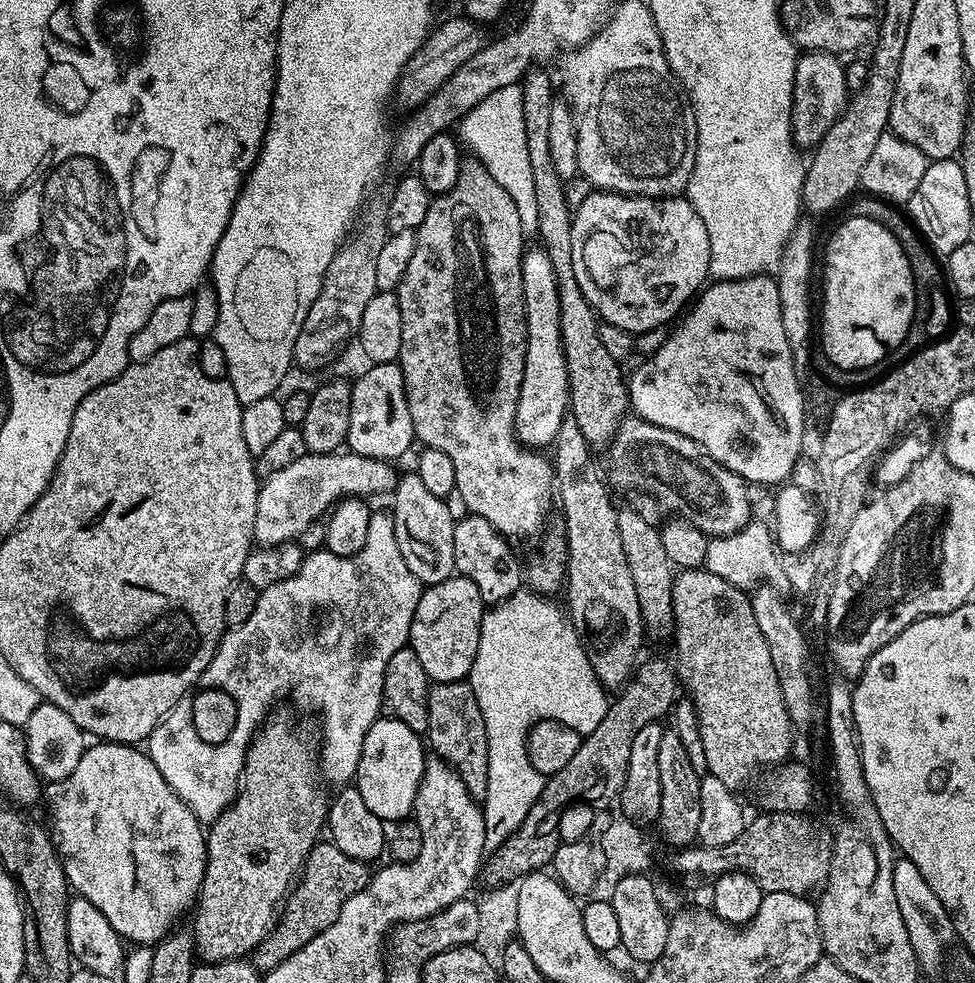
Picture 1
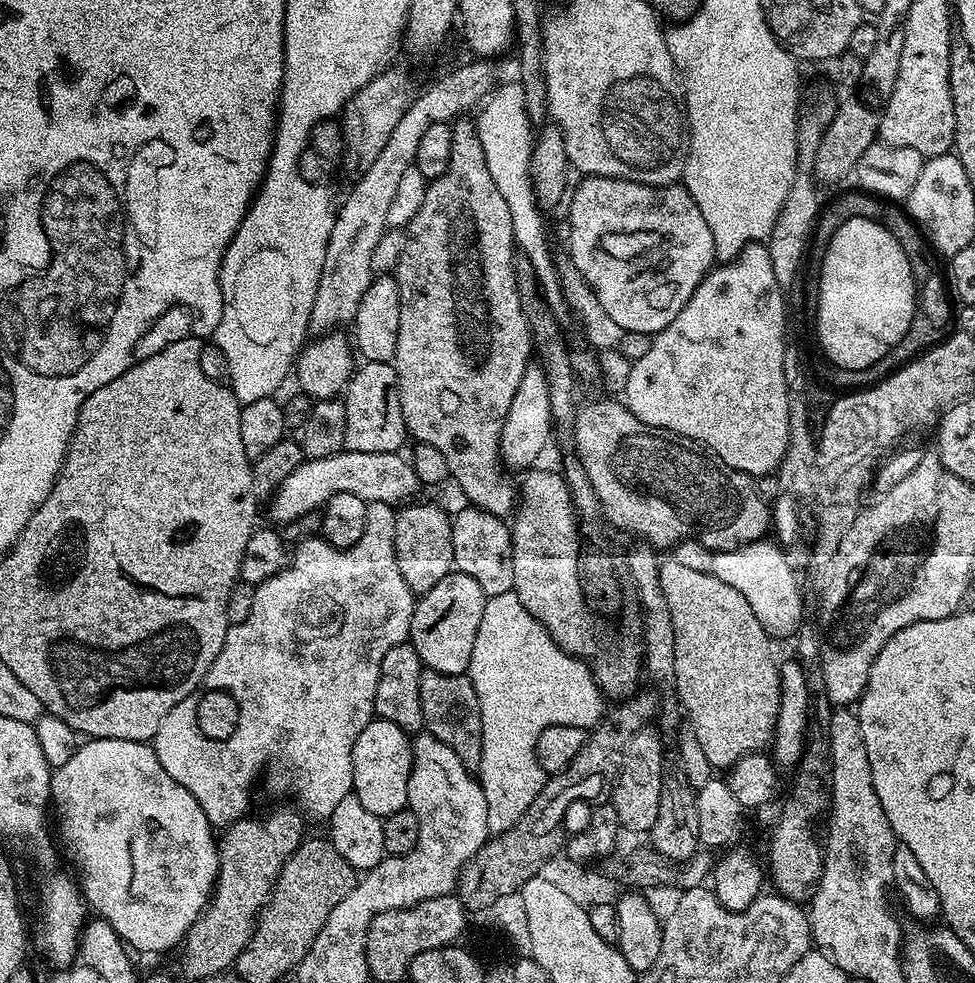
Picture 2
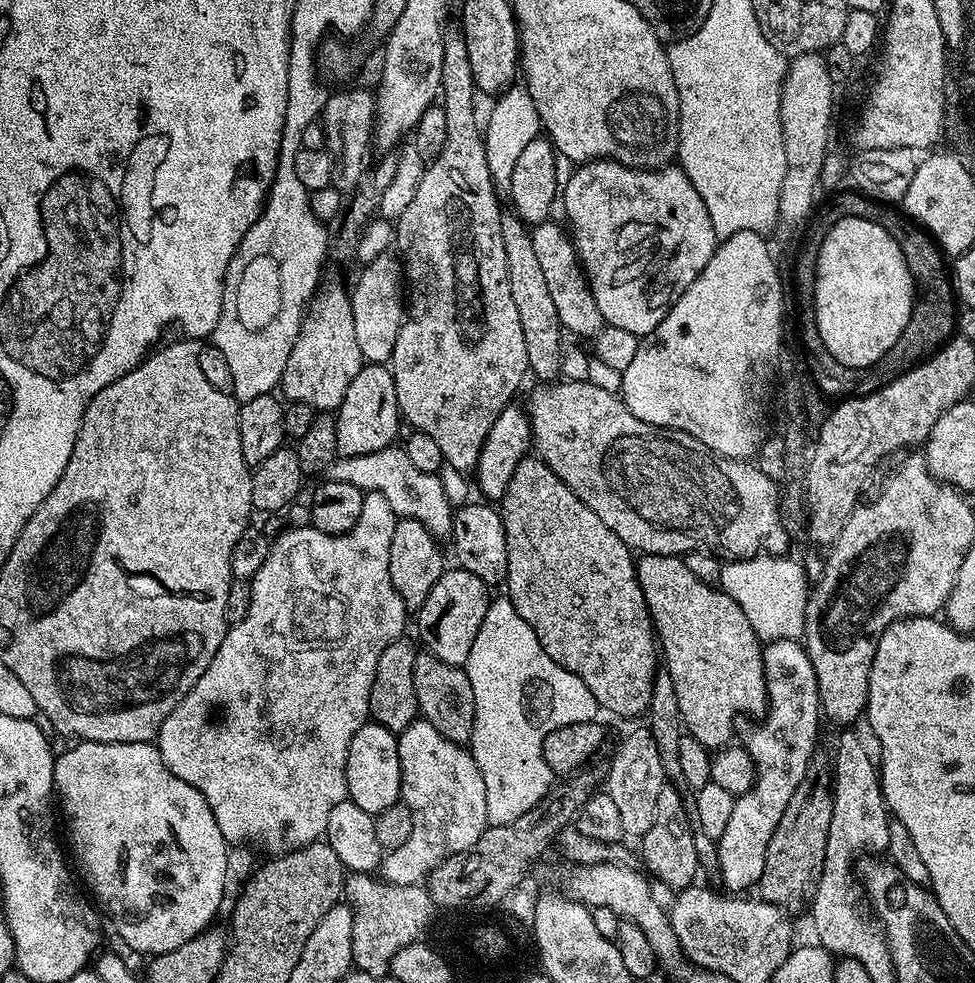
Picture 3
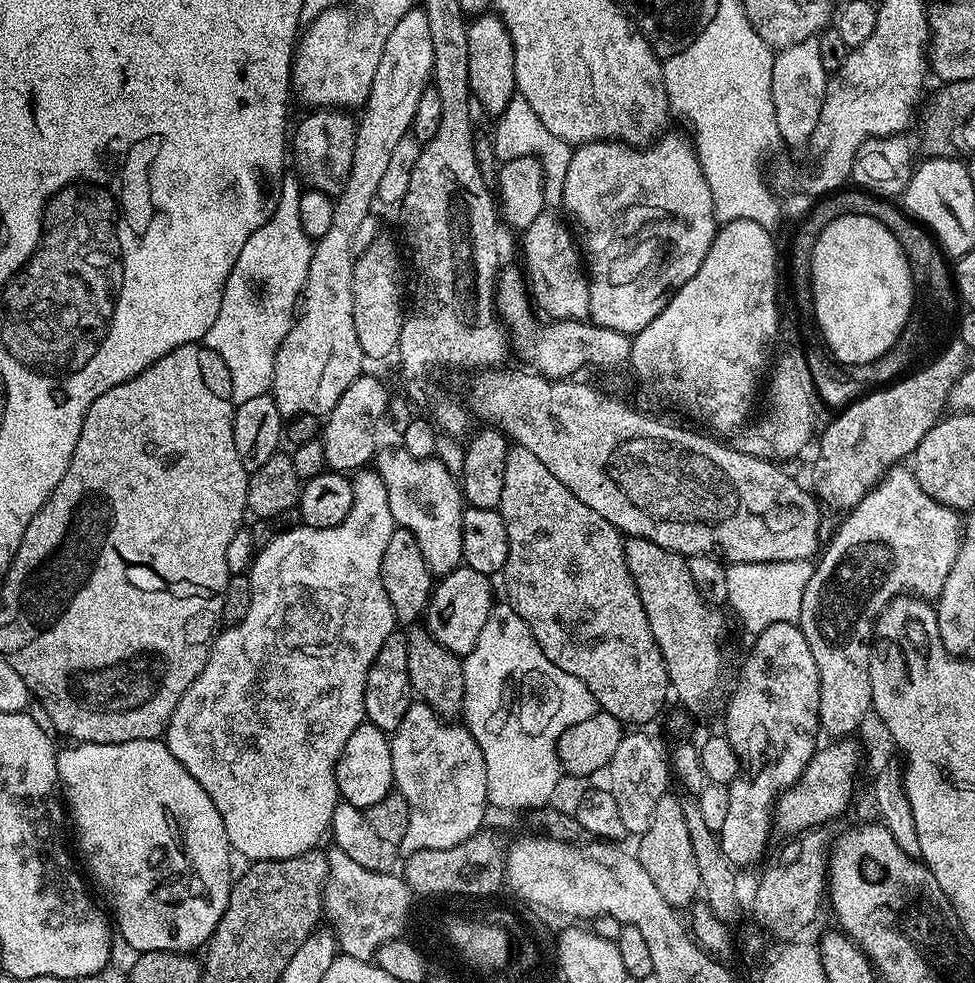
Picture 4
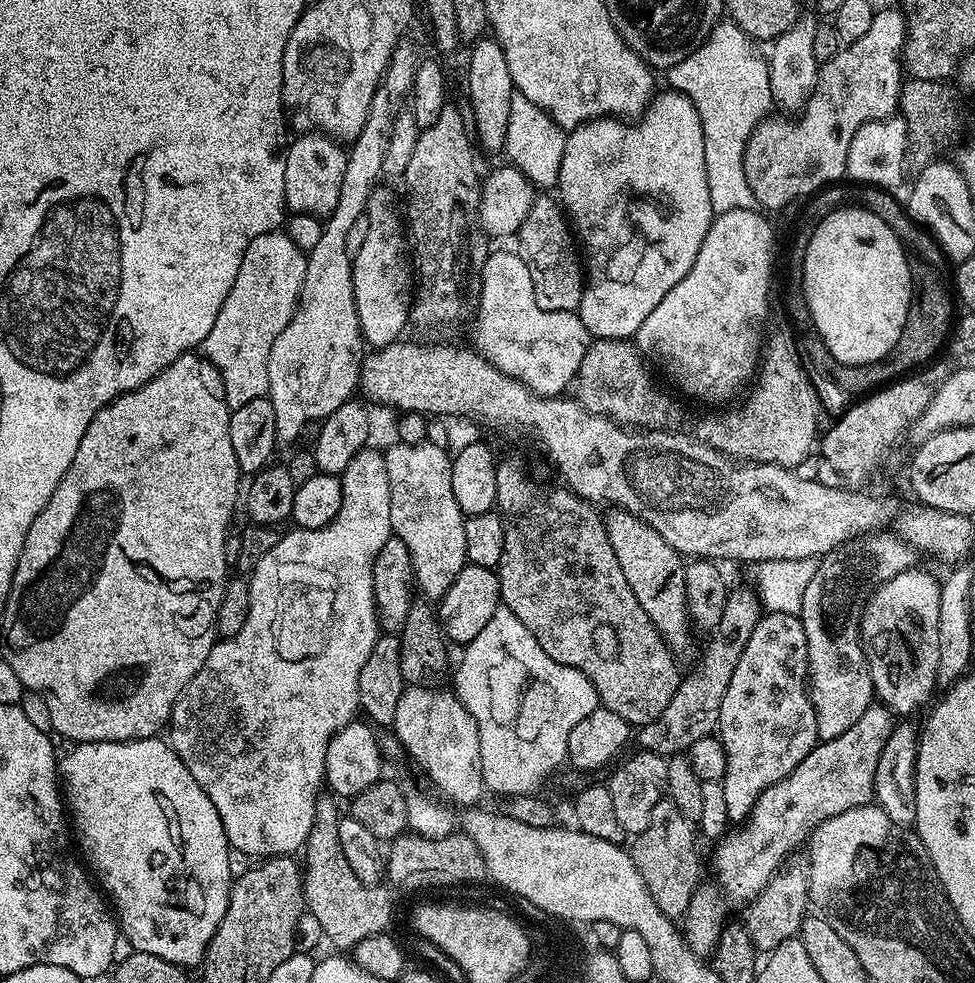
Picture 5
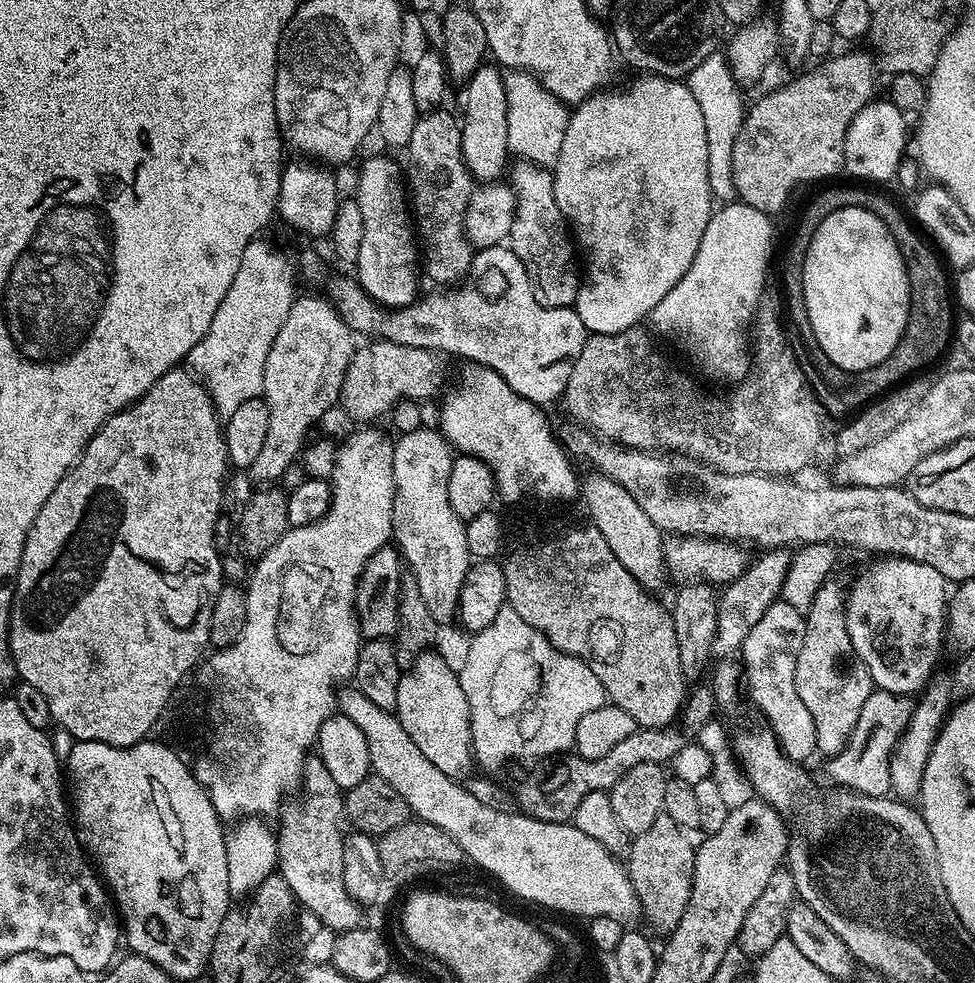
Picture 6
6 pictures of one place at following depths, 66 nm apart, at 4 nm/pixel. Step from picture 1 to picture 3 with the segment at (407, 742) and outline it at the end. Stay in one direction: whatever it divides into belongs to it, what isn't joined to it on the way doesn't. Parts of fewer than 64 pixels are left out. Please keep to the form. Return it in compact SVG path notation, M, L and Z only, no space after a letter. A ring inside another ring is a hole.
M369 722L354 734L350 750L346 754L346 790L348 799L371 816L377 816L386 806L394 806L400 800L402 770L398 762L398 736L386 726Z

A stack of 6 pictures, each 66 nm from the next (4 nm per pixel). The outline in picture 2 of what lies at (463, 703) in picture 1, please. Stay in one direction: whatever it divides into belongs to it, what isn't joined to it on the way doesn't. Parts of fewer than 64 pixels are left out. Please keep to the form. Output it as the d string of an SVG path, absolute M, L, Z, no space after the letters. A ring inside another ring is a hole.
M431 670L421 672L420 712L424 715L427 735L438 738L438 742L446 742L446 746L462 758L462 766L469 770L479 769L482 758L482 710L468 675L447 676Z

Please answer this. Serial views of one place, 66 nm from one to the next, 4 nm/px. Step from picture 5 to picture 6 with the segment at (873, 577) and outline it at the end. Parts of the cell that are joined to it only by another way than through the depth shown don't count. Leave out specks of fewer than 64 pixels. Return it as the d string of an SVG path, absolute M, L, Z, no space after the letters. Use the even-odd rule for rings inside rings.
M836 578L827 579L814 595L813 604L806 613L806 638L794 674L798 698L806 702L806 710L810 710L810 718L814 718L816 752L824 758L837 756L848 744L854 726L858 726L862 705L874 691L868 667L862 658L858 658L846 630L845 603L845 585L840 585Z

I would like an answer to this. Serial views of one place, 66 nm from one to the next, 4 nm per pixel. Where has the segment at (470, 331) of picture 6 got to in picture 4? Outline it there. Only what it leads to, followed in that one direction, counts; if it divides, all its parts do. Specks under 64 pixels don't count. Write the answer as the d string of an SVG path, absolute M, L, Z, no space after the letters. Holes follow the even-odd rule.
M505 267L501 271L496 285L496 310L505 329L510 333L510 344L515 355L517 352L528 363L525 365L531 366L539 375L546 376L549 380L562 380L576 374L572 372L578 371L583 364L620 368L631 361L632 336L629 333L599 328L597 324L578 320L552 320L540 325L536 321L537 313L530 299L525 273L517 268Z

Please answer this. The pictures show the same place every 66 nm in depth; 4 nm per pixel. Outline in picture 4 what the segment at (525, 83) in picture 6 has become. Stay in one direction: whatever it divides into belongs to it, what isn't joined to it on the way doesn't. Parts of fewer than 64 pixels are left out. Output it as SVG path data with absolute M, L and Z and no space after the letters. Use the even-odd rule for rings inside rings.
M520 95L512 97L510 106L495 121L496 124L496 156L497 161L503 162L522 158L523 156L534 156L544 167L544 199L547 207L552 210L559 209L564 202L564 187L566 186L566 170L570 170L570 158L573 149L565 142L559 140L546 126L542 126L542 121L538 119L538 114L530 110L530 102Z

